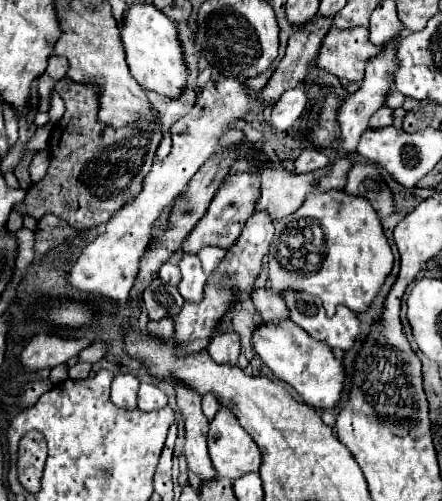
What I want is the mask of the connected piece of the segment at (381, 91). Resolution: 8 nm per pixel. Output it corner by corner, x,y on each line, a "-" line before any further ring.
399,37
391,39
389,45
383,45
381,51
379,51
375,57
371,57
371,61
367,61
365,79
363,79
363,83
361,83
361,89
359,89
357,93
349,95
349,97
345,99
345,103
341,105
341,109
339,109
339,127
341,127
339,151
341,151
341,153
347,153
347,155
349,155
349,153
355,153
363,131
367,131
367,123
369,123
371,115
373,115
379,107
383,107
387,93
393,89
391,77
395,77
395,69
399,67
399,59
395,57
397,43
399,43

